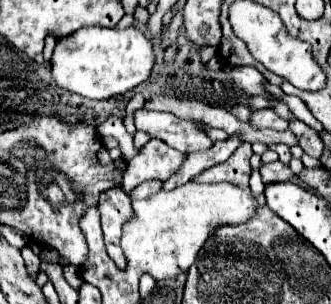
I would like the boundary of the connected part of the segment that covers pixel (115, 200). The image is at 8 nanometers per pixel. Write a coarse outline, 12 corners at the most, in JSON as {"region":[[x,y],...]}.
{"region":[[121,188],[99,196],[101,228],[109,256],[125,266],[119,248],[131,200]]}

